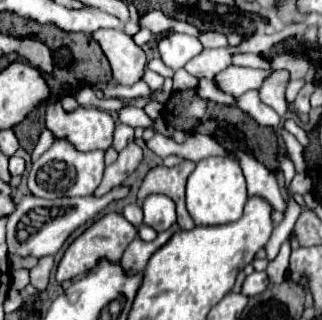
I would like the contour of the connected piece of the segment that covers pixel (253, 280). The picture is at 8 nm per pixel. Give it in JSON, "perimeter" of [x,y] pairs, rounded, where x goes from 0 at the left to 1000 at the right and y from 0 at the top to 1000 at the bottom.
{"perimeter":[[[786,847],[780,859],[767,859],[767,866],[761,866],[761,878],[755,878],[755,891],[748,891],[748,916],[755,916],[755,922],[767,922],[767,928],[798,922],[798,916],[823,909],[829,884],[835,884],[835,878],[829,878],[829,859],[823,859],[823,853]]]}

